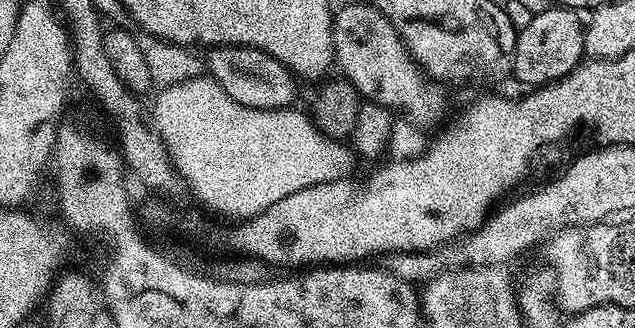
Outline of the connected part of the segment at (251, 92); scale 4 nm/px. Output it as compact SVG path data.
M214 47L207 52L206 67L210 72L210 78L218 85L222 85L222 89L234 101L238 101L238 105L246 105L250 109L262 109L263 111L277 111L279 107L292 107L296 99L296 83L297 76L286 65L282 65L274 57L270 57L270 53L266 53L262 49L254 49L253 47Z

